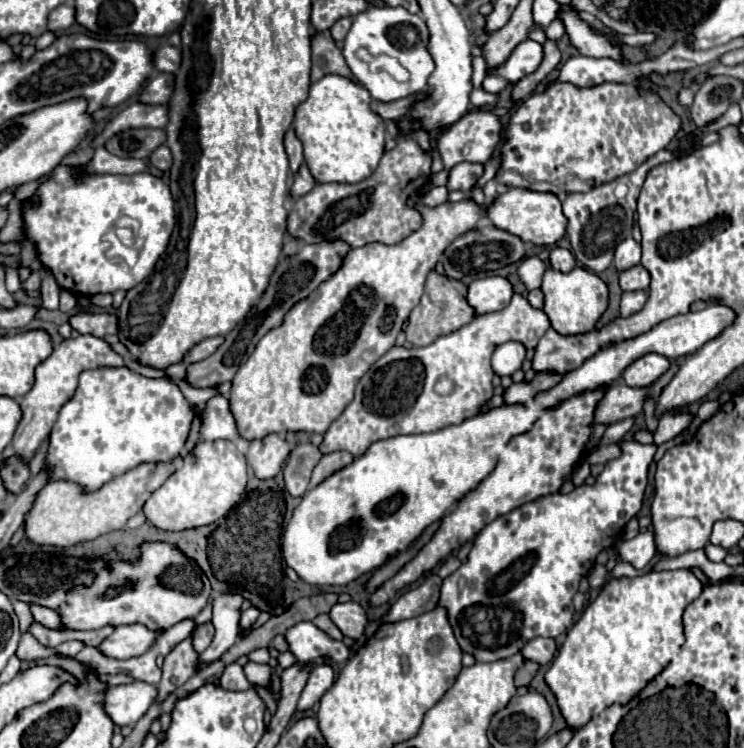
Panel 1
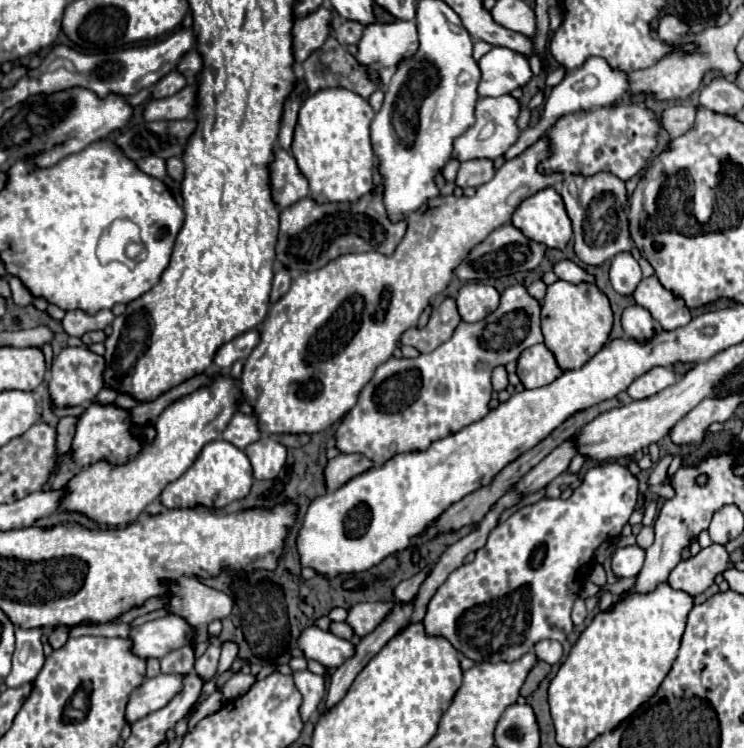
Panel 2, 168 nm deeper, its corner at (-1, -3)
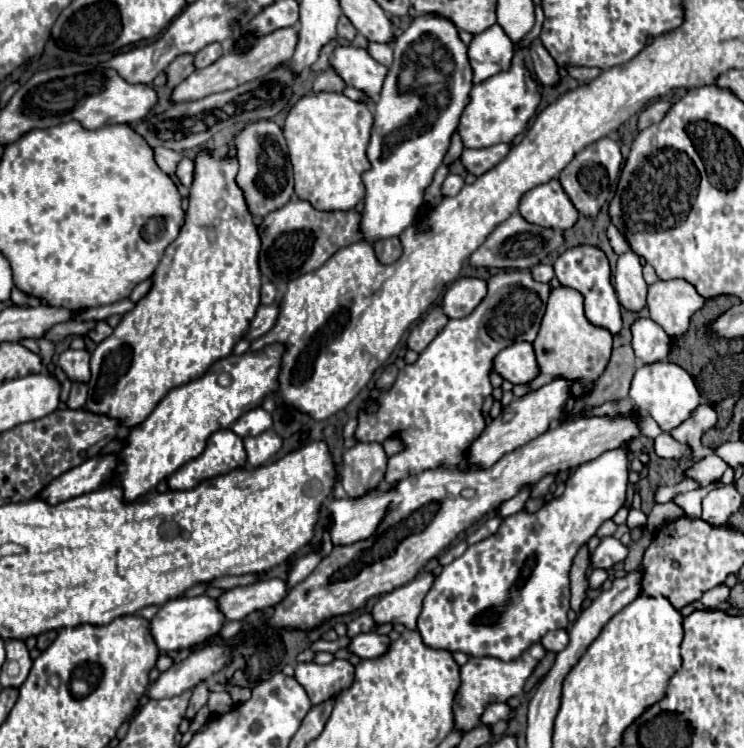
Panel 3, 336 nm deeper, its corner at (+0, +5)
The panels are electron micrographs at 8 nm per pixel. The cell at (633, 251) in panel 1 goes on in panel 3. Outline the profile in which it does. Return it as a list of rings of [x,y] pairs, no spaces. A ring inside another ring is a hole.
[[[634,252],[618,256],[618,264],[614,270],[614,286],[620,306],[626,312],[640,312],[646,308],[648,284],[642,278],[640,258]]]

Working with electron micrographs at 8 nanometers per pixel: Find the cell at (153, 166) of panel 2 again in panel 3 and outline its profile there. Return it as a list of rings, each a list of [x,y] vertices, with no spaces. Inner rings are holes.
[[[156,148],[154,158],[156,158],[156,164],[160,166],[160,170],[164,170],[166,174],[174,174],[178,160],[182,160],[182,152],[174,152],[170,148]]]

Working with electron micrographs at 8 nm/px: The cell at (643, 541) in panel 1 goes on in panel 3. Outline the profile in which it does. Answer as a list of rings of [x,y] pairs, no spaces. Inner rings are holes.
[[[614,536],[600,538],[600,544],[590,554],[590,566],[610,570],[614,564],[626,560],[626,556],[628,556],[628,548],[620,540],[616,540]]]

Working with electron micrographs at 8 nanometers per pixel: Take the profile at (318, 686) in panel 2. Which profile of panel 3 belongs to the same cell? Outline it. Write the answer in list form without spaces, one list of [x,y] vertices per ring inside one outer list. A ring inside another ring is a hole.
[[[334,660],[330,664],[296,664],[294,678],[306,690],[312,704],[322,704],[322,700],[336,698],[340,692],[350,688],[354,680],[354,666],[348,660]]]

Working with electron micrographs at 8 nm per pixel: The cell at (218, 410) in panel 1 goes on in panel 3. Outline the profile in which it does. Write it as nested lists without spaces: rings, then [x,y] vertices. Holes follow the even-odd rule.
[[[254,408],[246,414],[242,414],[234,424],[232,424],[232,430],[240,436],[240,438],[246,438],[246,436],[256,436],[256,434],[262,434],[264,430],[268,430],[272,426],[272,416],[264,410],[264,408]]]

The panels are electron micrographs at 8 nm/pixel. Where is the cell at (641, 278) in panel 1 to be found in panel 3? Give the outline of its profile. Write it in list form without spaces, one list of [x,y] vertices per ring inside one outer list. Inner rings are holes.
[[[658,280],[656,284],[652,284],[648,288],[648,310],[650,310],[650,318],[664,328],[664,332],[670,336],[670,338],[680,338],[686,334],[688,330],[688,322],[690,322],[690,316],[700,310],[704,306],[706,298],[704,296],[698,296],[696,288],[686,282],[686,280]]]

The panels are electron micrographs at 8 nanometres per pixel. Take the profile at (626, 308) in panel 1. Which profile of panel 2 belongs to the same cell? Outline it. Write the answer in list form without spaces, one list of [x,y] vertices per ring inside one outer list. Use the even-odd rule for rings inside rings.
[[[639,304],[627,306],[623,310],[621,322],[623,322],[623,330],[625,330],[627,338],[647,340],[655,334],[655,322],[653,322],[651,314],[647,312],[647,308],[643,308]]]

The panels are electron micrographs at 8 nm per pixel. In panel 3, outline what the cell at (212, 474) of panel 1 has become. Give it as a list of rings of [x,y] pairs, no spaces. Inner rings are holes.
[[[218,430],[210,436],[206,450],[178,468],[170,478],[168,486],[172,490],[178,488],[194,488],[202,480],[210,480],[210,476],[220,476],[230,470],[236,470],[246,464],[246,450],[240,436],[234,436],[232,430]]]

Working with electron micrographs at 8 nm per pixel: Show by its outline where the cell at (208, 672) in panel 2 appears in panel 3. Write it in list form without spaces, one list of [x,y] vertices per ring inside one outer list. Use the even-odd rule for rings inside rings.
[[[206,682],[198,684],[194,690],[192,690],[192,698],[190,698],[190,706],[186,710],[186,718],[192,720],[196,716],[196,712],[208,702],[208,688],[206,688]]]

